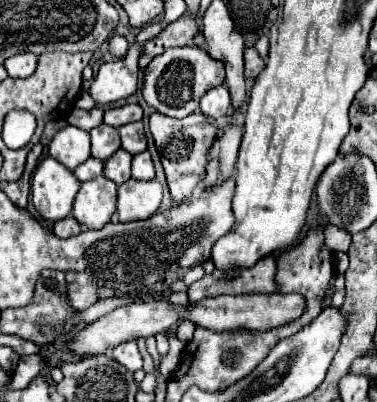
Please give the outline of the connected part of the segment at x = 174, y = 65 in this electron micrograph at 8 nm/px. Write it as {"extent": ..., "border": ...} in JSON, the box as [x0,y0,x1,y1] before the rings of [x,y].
{"extent":[142,46,224,118],"border":[[[198,46],[186,48],[170,48],[152,60],[144,70],[144,86],[142,96],[148,106],[156,108],[160,114],[172,118],[184,118],[198,110],[200,98],[214,86],[224,84],[224,68],[218,60],[212,60],[208,52]]]}

